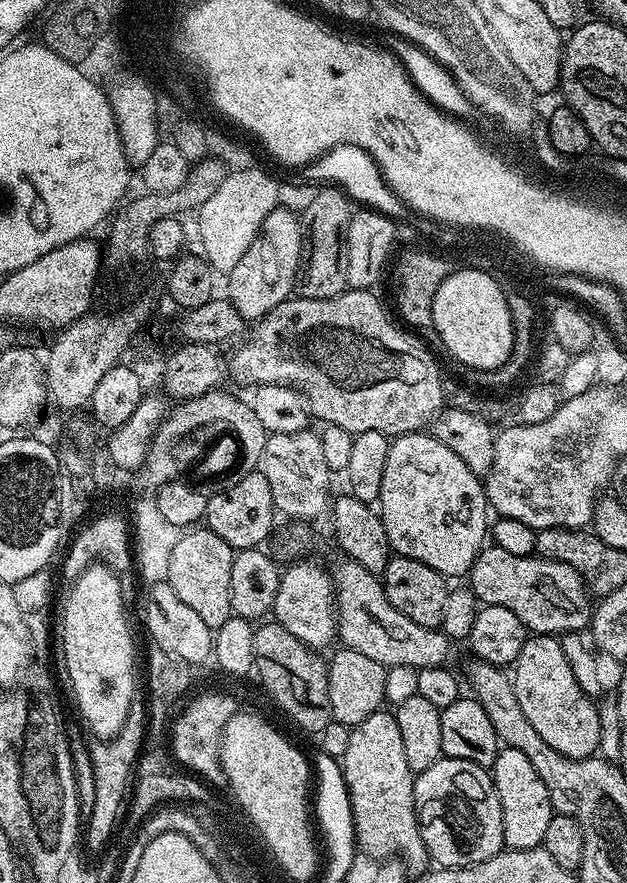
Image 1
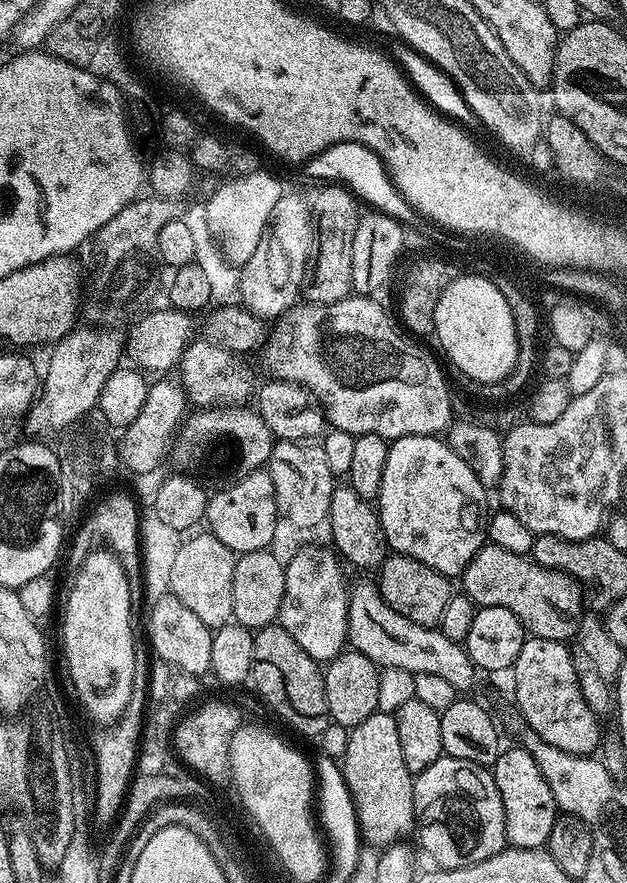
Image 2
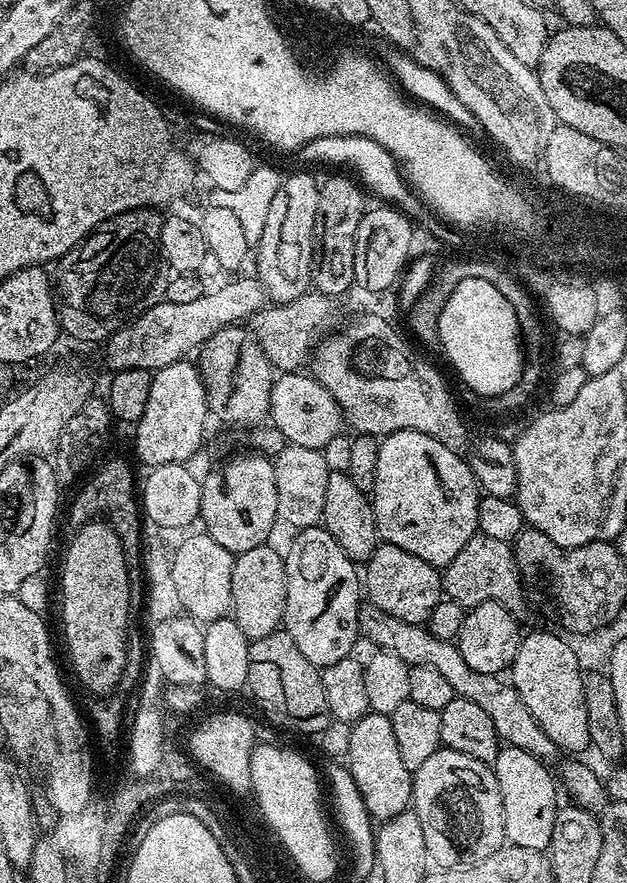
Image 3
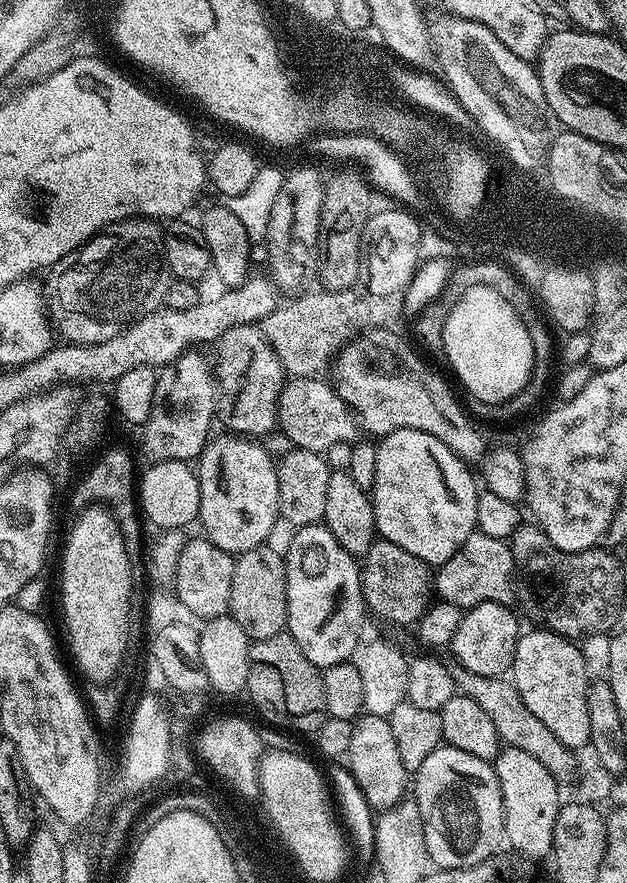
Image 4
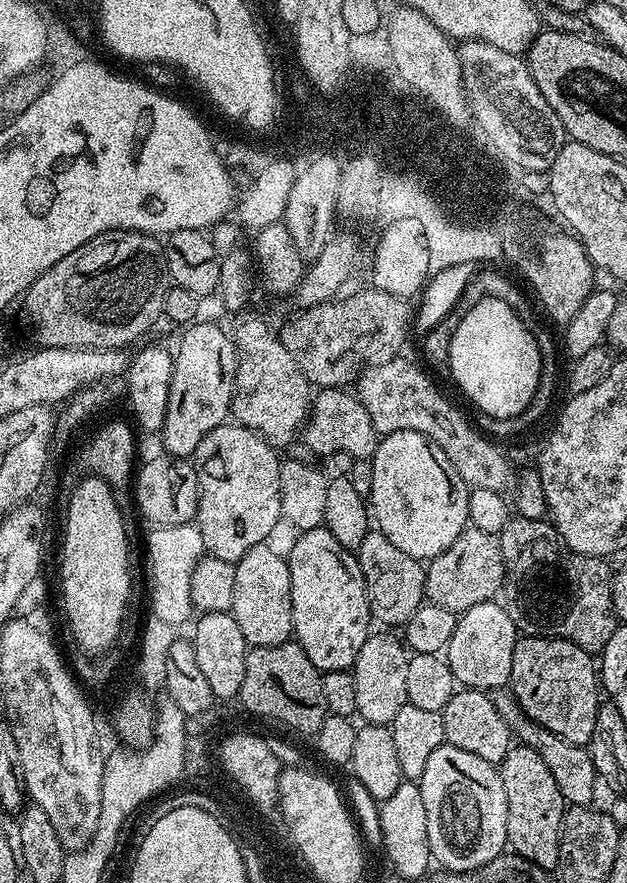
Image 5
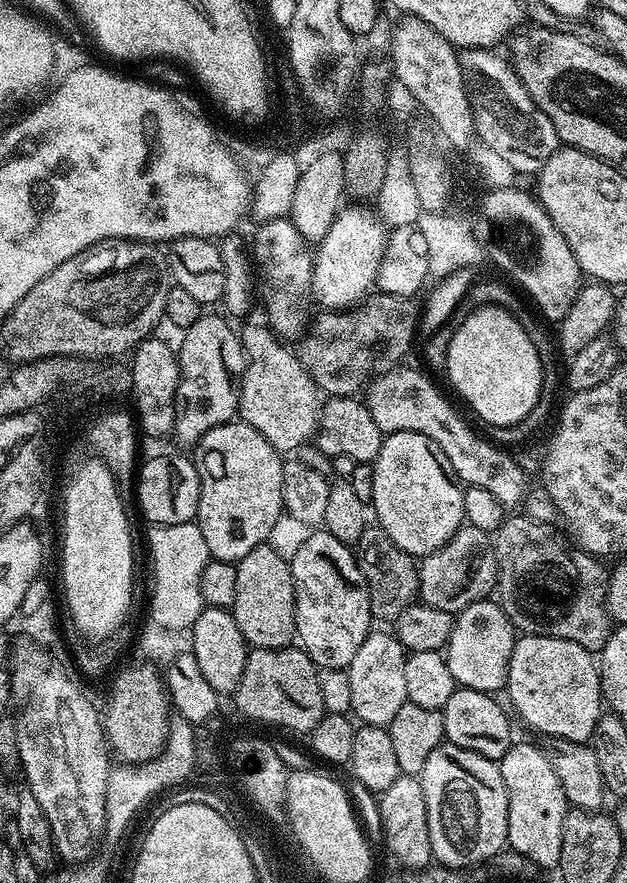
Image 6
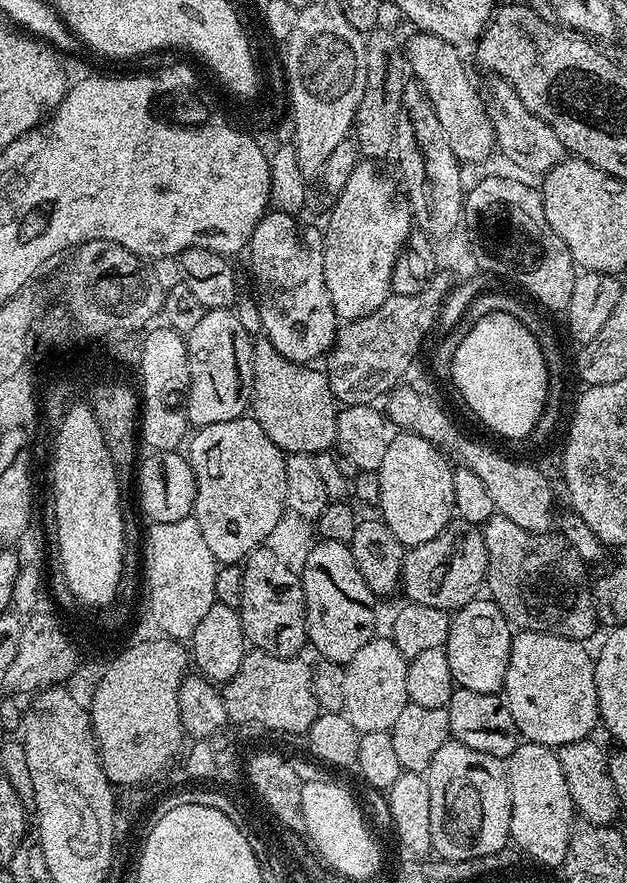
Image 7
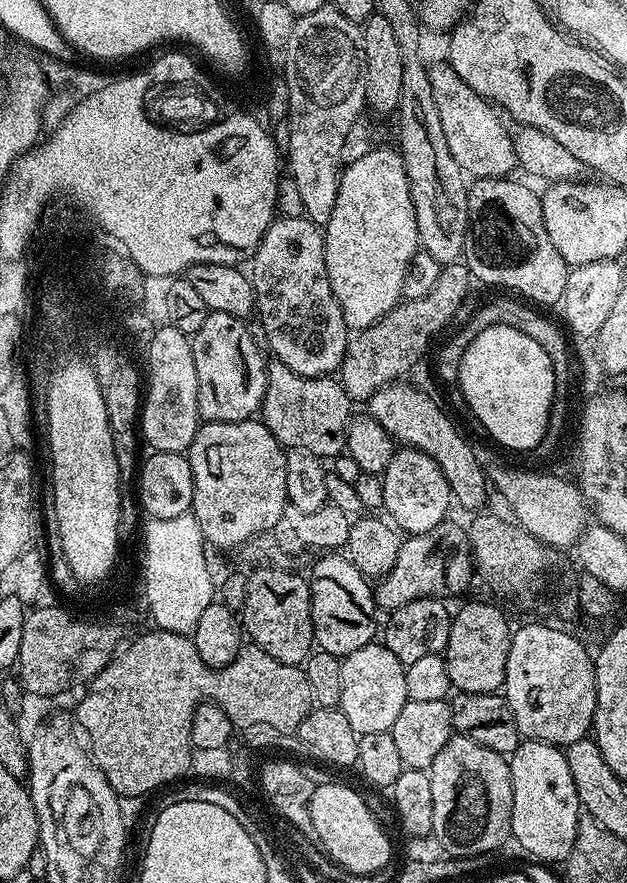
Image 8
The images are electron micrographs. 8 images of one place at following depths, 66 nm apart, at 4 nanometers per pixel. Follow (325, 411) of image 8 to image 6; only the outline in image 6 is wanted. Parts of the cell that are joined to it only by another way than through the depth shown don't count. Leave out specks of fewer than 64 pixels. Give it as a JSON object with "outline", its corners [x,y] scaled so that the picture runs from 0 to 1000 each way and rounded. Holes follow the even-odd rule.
{"outline":[[[391,366],[391,371],[381,373],[380,379],[389,392],[389,401],[396,409],[392,419],[380,430],[380,471],[388,479],[408,485],[431,505],[437,505],[448,514],[463,514],[472,506],[493,502],[502,495],[510,482],[514,465],[514,445],[499,433],[498,426],[488,418],[470,398],[466,399],[458,388],[448,387],[440,377],[426,366]]]}

